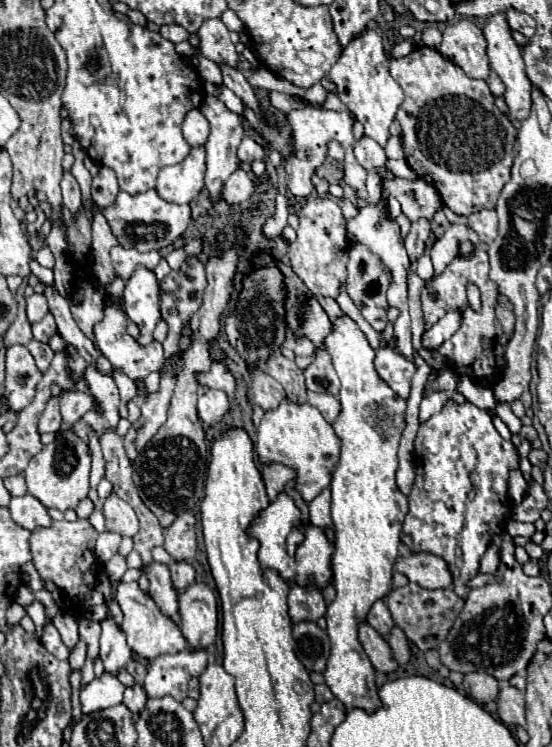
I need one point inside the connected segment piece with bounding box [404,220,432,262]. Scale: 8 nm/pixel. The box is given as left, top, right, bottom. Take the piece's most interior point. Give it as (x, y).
(415, 241)

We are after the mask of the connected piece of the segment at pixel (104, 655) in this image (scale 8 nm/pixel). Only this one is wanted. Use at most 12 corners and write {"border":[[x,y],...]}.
{"border":[[108,612],[102,624],[100,658],[116,674],[132,658],[122,628]]}

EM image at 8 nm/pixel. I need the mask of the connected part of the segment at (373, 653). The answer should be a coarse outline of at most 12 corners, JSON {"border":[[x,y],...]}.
{"border":[[368,622],[358,640],[376,670],[398,668],[388,642]]}

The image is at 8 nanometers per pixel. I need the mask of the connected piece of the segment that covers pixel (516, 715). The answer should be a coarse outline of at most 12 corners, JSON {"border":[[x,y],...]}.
{"border":[[500,686],[498,716],[504,724],[526,726],[524,694]]}

